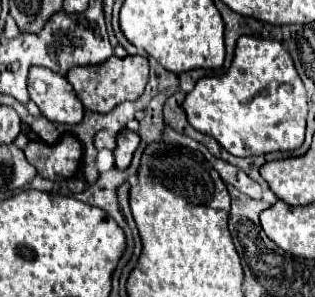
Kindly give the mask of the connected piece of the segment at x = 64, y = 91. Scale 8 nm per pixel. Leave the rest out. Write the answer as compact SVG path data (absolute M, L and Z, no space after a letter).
M32 67L28 73L28 91L46 119L62 125L78 125L84 119L82 101L78 101L66 77L58 73L46 67Z

